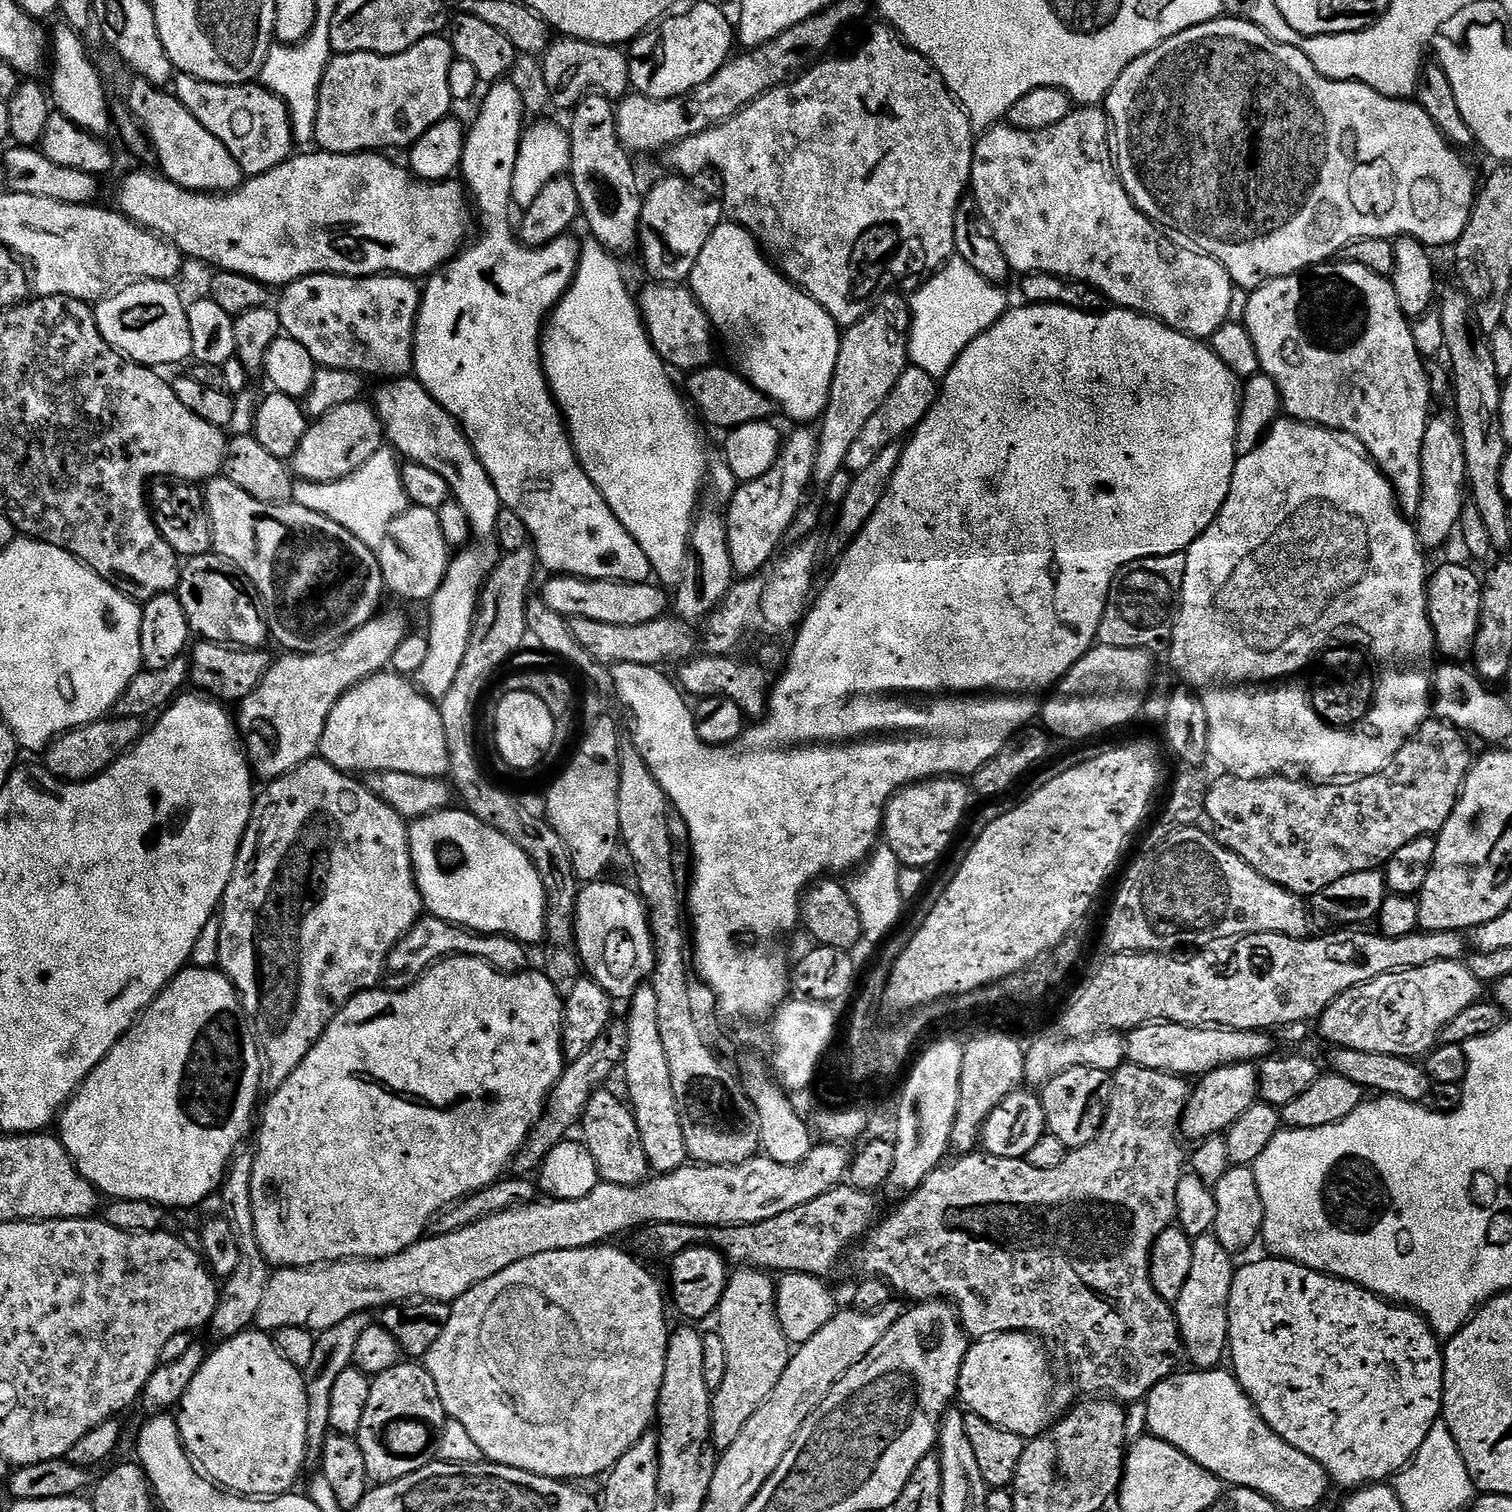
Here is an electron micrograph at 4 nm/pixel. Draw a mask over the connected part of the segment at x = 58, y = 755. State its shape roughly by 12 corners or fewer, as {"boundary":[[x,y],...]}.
{"boundary":[[116,716],[53,740],[46,767],[59,780],[92,780],[145,731]]}

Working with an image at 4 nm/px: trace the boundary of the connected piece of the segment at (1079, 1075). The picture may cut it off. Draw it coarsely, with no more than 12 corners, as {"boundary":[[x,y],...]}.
{"boundary":[[1067,1068],[1039,1093],[1048,1132],[1069,1150],[1094,1142],[1111,1072]]}

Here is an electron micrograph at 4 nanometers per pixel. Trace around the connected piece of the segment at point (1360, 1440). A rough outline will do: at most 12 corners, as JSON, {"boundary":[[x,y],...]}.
{"boundary":[[1293,1260],[1239,1265],[1230,1371],[1355,1490],[1444,1407],[1414,1308]]}

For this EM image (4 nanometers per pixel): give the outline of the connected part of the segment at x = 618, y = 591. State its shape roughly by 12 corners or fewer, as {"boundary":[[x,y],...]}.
{"boundary":[[553,575],[542,598],[566,618],[654,622],[670,608],[656,582]]}

